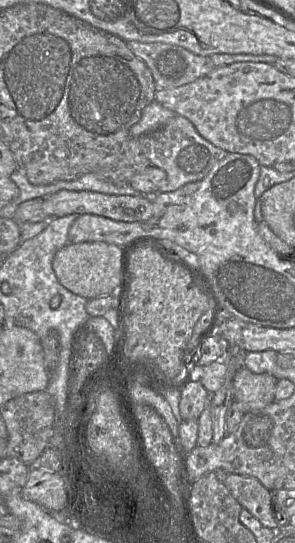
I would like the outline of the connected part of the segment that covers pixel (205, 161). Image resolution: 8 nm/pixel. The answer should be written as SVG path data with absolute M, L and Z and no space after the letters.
M175 115L159 129L140 136L138 141L150 164L166 173L166 181L159 188L159 193L176 191L186 184L203 179L228 154L203 139L193 124L179 115Z

